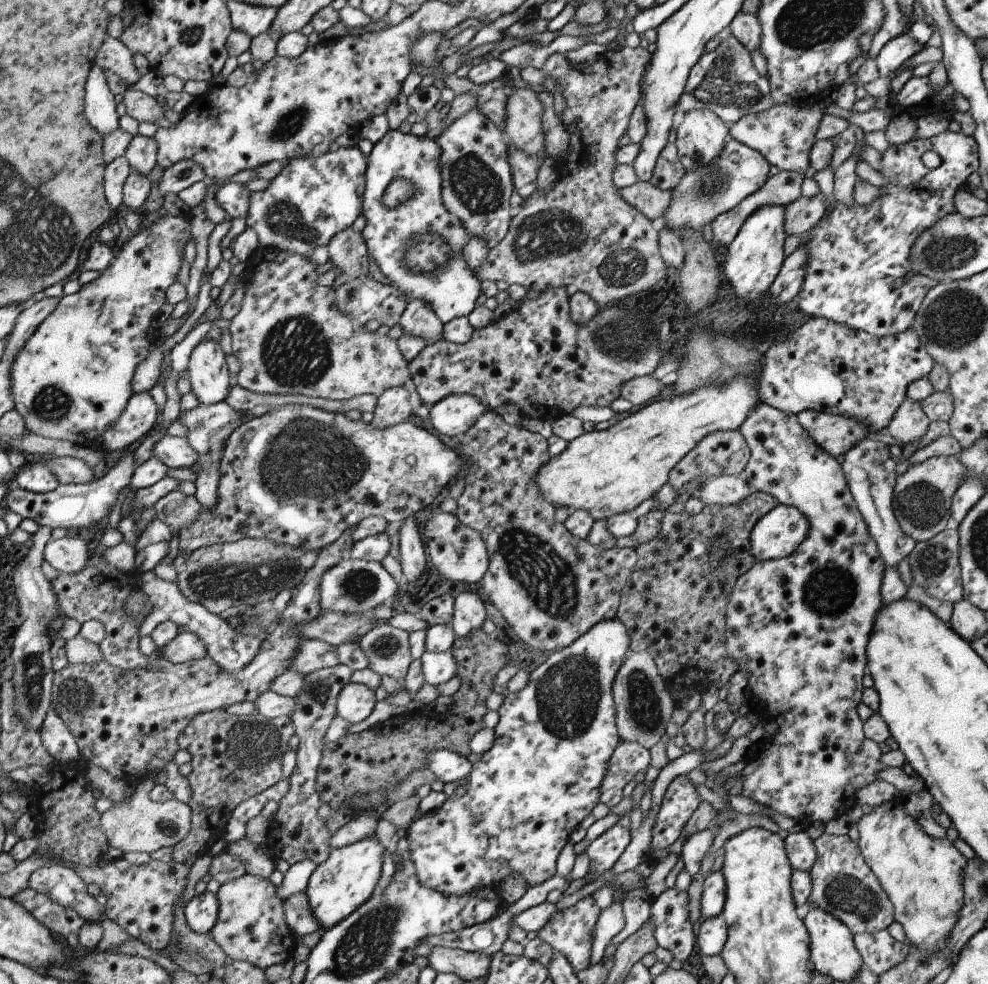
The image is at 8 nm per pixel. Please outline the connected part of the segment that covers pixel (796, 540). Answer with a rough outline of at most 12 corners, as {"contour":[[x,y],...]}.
{"contour":[[778,505],[752,528],[755,563],[790,556],[809,531]]}

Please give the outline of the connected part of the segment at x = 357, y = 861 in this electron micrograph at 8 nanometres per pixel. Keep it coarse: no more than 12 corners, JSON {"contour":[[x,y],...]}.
{"contour":[[374,834],[333,849],[305,882],[332,929],[373,896],[385,850]]}

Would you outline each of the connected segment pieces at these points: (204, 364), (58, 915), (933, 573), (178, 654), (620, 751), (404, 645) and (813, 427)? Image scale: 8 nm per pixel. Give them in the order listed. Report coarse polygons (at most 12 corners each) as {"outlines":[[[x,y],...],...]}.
{"outlines":[[[203,339],[188,374],[199,404],[224,401],[230,390],[226,354]],[[30,888],[13,899],[38,922],[80,948],[86,920]],[[959,530],[909,554],[913,580],[934,598],[964,599]],[[177,634],[155,656],[172,664],[206,657],[202,639]],[[620,743],[606,763],[600,802],[619,803],[642,778],[650,751]],[[384,623],[360,637],[368,668],[402,682],[409,632]],[[805,410],[797,417],[815,444],[845,455],[867,425],[844,415]]]}

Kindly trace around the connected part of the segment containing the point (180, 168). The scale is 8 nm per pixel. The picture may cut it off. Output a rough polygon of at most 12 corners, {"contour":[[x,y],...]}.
{"contour":[[184,159],[165,168],[161,197],[208,180],[203,166]]}

